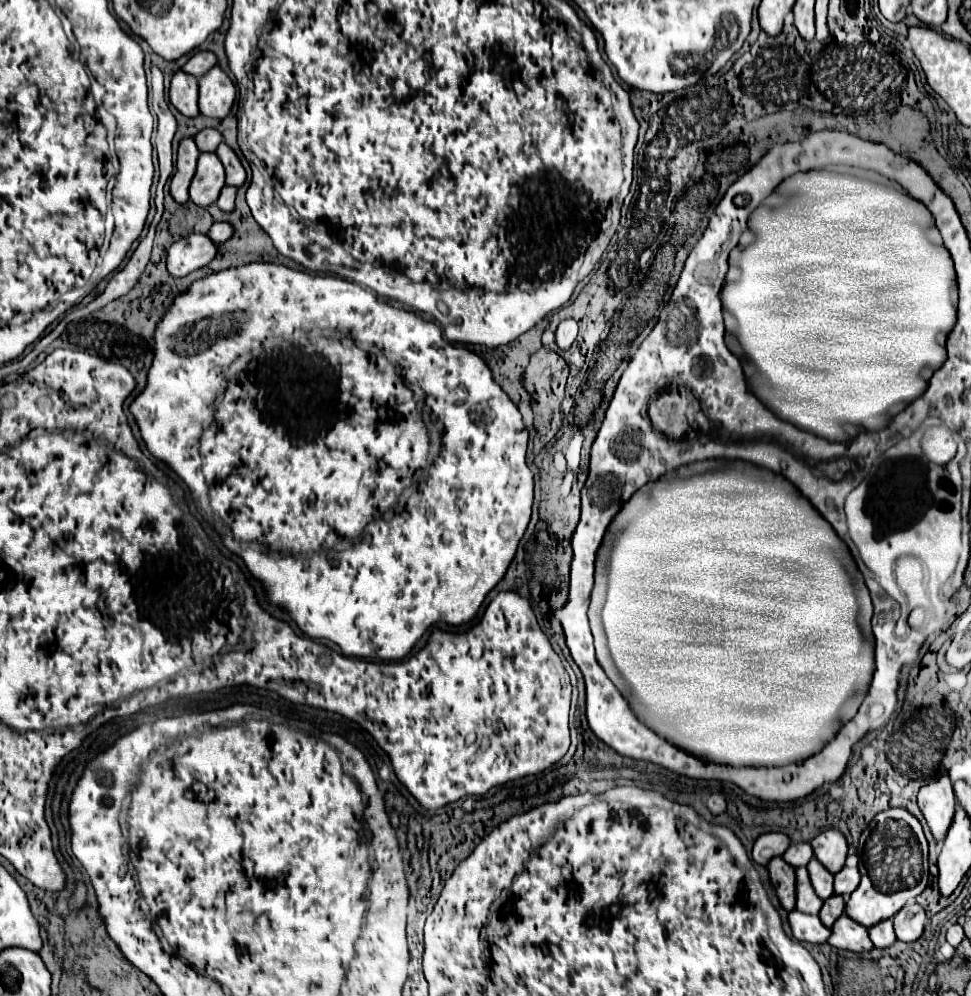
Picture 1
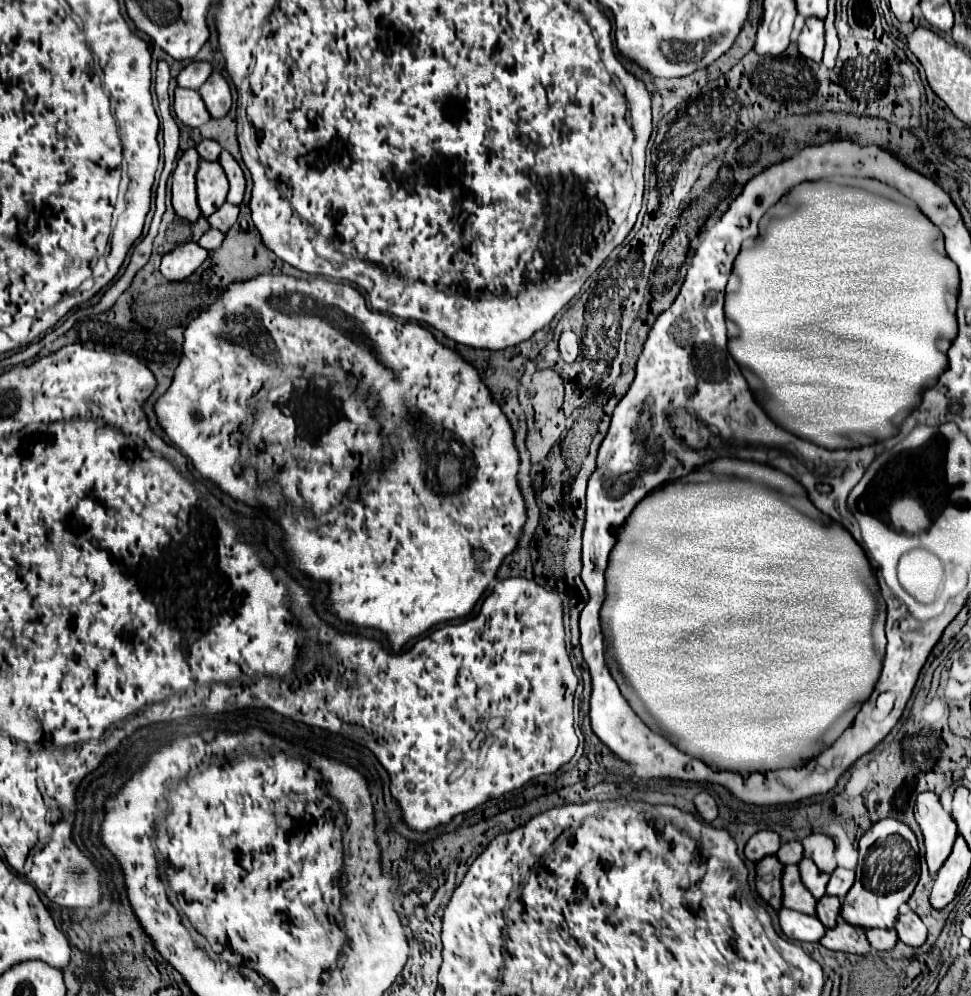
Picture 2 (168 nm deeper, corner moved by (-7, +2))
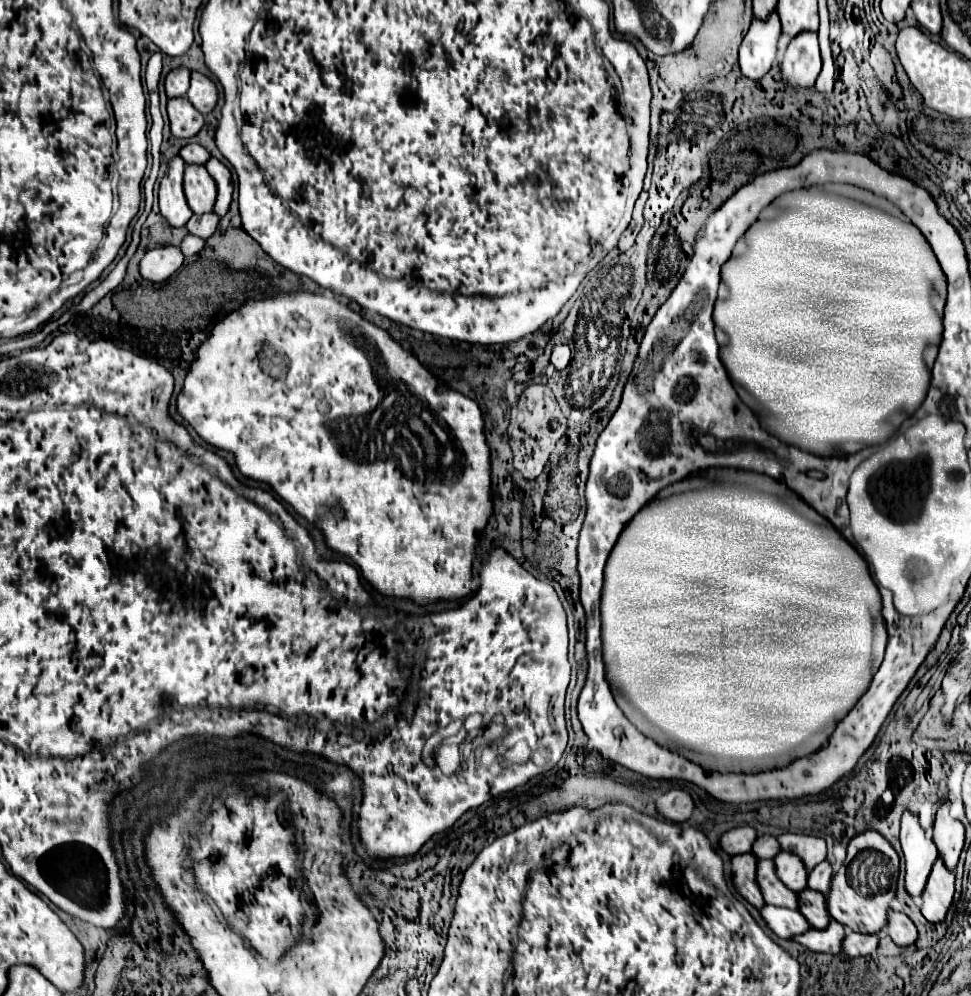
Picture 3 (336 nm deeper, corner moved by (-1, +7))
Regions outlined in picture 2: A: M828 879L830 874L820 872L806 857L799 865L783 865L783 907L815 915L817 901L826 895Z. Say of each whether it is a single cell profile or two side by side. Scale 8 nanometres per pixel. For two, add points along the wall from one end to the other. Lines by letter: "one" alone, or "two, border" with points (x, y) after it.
A: two, border (797, 865), (801, 882), (816, 901)

